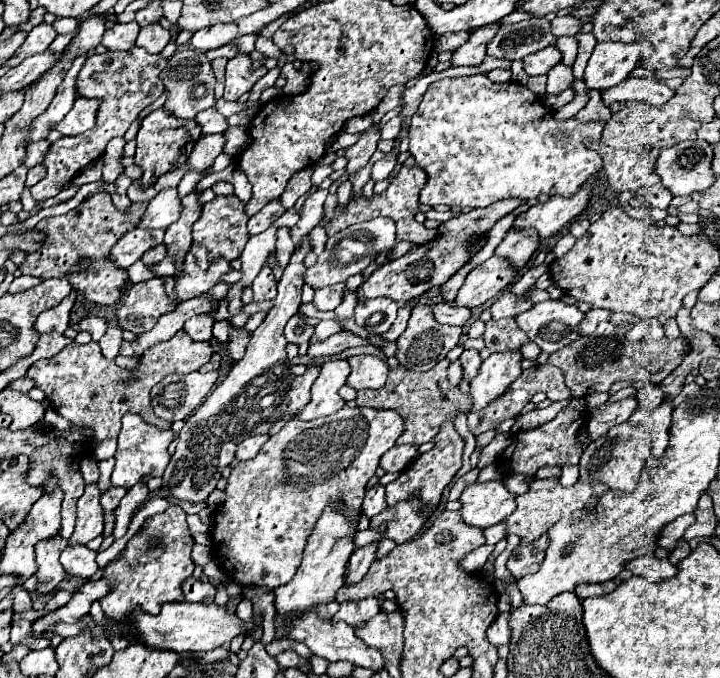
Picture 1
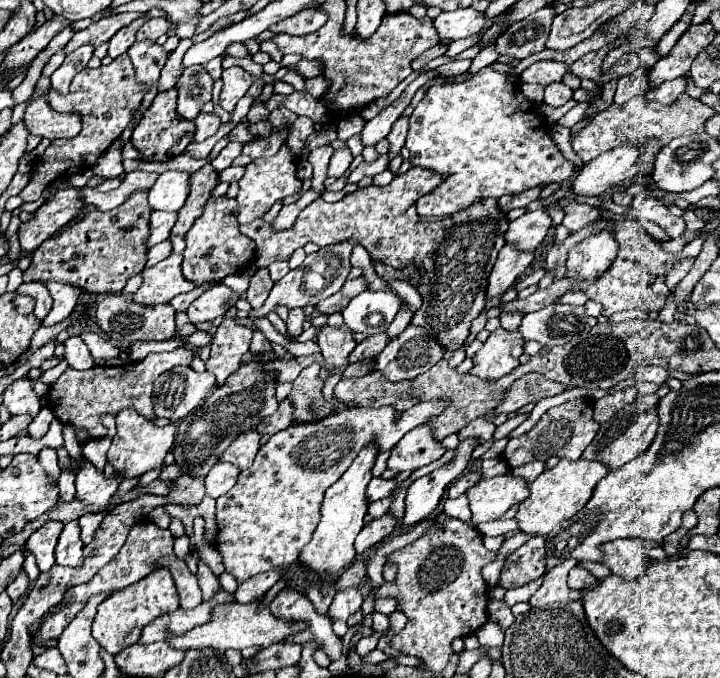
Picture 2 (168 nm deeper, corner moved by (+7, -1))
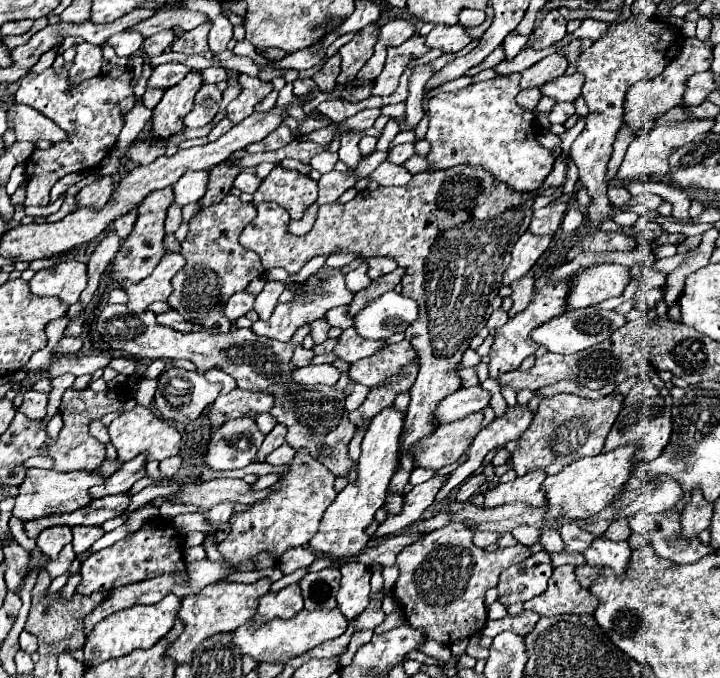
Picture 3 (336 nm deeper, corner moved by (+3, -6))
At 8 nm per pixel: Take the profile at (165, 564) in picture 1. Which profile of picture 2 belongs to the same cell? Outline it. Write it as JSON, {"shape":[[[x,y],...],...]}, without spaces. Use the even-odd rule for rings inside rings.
{"shape":[[[156,568],[146,578],[130,584],[128,588],[110,594],[96,612],[94,624],[92,624],[92,636],[100,642],[100,646],[110,652],[118,654],[122,648],[138,642],[142,628],[156,620],[160,614],[168,614],[178,610],[178,594],[172,582],[172,574],[168,568]]]}

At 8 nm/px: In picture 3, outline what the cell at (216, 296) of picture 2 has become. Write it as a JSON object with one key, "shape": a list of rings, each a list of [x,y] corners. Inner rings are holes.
{"shape":[[[248,291],[236,293],[236,295],[232,295],[232,297],[228,299],[228,303],[224,305],[224,313],[228,315],[228,319],[236,321],[238,317],[246,315],[246,313],[252,309],[254,299],[256,299],[256,297],[254,297],[252,293],[248,293]]]}

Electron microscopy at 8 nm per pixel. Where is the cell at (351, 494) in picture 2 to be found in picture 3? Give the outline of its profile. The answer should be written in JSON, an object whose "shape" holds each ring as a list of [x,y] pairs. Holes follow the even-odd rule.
{"shape":[[[388,405],[376,419],[372,419],[364,439],[362,439],[362,453],[358,463],[358,481],[352,485],[346,485],[344,491],[338,493],[336,501],[326,509],[318,533],[310,539],[310,547],[318,553],[342,557],[346,561],[352,559],[352,555],[358,555],[366,543],[368,535],[364,529],[372,523],[374,513],[382,507],[386,499],[386,489],[396,473],[398,465],[398,441],[404,427],[404,413],[396,409],[396,405]]]}

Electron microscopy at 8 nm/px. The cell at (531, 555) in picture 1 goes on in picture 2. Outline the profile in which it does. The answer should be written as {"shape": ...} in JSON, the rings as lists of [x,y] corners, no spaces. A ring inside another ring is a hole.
{"shape":[[[534,536],[520,548],[516,548],[504,562],[500,572],[500,584],[504,588],[518,588],[530,580],[536,580],[544,574],[546,566],[546,550],[544,538]]]}

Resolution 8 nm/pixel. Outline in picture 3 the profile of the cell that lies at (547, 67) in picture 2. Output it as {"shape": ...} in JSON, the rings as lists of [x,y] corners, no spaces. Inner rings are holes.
{"shape":[[[574,73],[570,77],[560,75],[560,79],[554,79],[552,83],[544,83],[544,87],[540,87],[542,95],[552,97],[556,101],[576,101],[580,97],[580,89],[584,85],[584,75]]]}

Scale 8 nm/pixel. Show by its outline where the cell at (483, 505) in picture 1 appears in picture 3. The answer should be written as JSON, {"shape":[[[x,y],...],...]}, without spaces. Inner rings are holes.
{"shape":[[[538,469],[538,471],[530,471],[524,477],[518,477],[510,483],[500,483],[498,487],[490,489],[486,493],[486,507],[498,507],[504,503],[530,503],[534,507],[542,507],[546,505],[546,495],[542,491],[542,481],[546,479],[546,471]]]}

